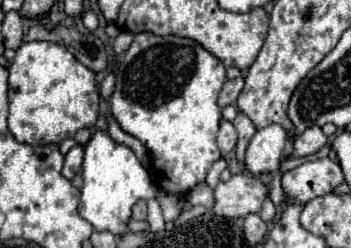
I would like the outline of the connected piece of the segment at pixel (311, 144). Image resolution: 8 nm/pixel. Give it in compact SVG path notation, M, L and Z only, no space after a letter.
M309 126L303 134L299 134L295 138L295 150L293 150L293 158L301 158L301 156L309 156L319 152L325 144L327 144L327 136L323 134L323 130L319 126Z

